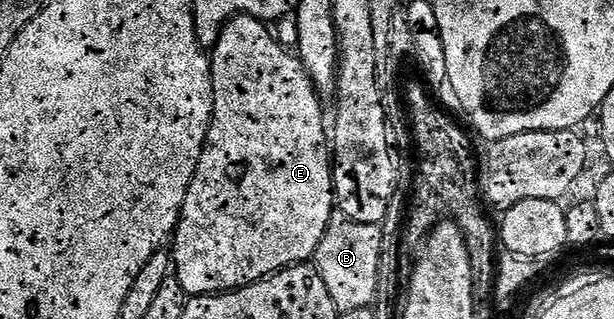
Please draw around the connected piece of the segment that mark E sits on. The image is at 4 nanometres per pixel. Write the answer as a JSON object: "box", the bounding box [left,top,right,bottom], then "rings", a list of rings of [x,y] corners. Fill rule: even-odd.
{"box":[172,16,336,297],"rings":[[[233,16],[232,19],[222,27],[222,32],[218,36],[212,51],[209,53],[210,57],[210,77],[212,78],[212,90],[214,91],[214,109],[212,110],[212,118],[210,119],[210,129],[206,135],[206,141],[202,147],[200,154],[200,162],[196,166],[196,174],[192,178],[192,182],[188,186],[188,194],[184,198],[184,206],[182,213],[178,219],[178,226],[174,229],[172,237],[172,272],[173,275],[180,282],[180,286],[185,290],[187,297],[191,296],[212,296],[220,292],[229,292],[236,288],[244,288],[247,284],[254,284],[258,280],[264,280],[274,275],[275,272],[282,271],[283,268],[293,268],[295,264],[307,263],[317,253],[320,242],[324,238],[324,234],[330,225],[331,216],[336,212],[336,201],[334,199],[334,170],[332,167],[332,144],[328,139],[328,120],[322,117],[322,104],[318,92],[314,88],[314,84],[310,80],[310,75],[306,73],[305,66],[302,61],[298,59],[293,51],[290,52],[269,32],[267,25],[263,21],[256,19],[254,16]]]}

